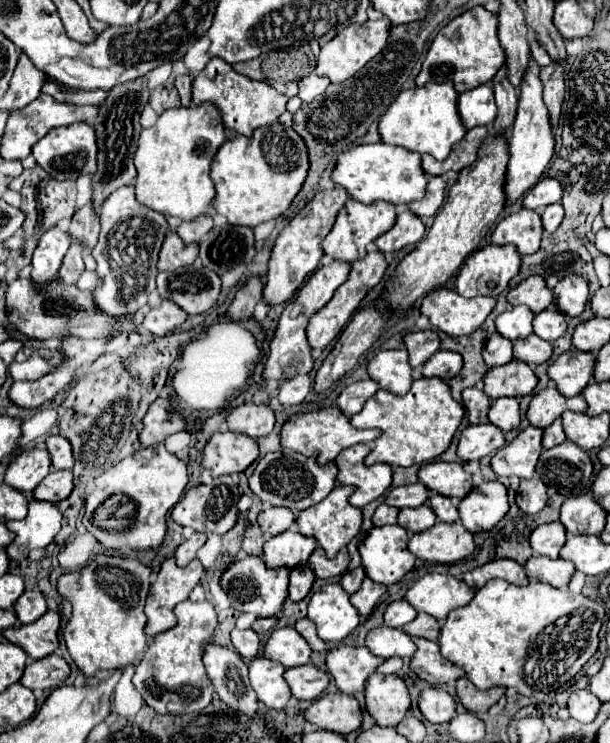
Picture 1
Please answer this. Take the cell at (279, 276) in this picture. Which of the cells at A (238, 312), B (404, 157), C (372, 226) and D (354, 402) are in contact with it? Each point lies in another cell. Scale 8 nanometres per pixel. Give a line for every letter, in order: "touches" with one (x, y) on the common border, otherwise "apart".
A: touches (262, 288)
B: touches (344, 189)
C: touches (332, 227)
D: apart

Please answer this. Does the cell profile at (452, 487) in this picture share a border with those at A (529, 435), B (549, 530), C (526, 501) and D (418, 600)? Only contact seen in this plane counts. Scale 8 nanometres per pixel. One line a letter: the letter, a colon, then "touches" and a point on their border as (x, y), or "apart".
A: apart
B: apart
C: apart
D: apart

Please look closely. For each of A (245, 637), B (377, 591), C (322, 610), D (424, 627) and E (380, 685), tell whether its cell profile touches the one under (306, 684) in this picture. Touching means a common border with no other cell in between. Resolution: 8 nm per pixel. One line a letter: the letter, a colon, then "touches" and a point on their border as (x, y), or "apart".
A: apart
B: apart
C: apart
D: apart
E: apart

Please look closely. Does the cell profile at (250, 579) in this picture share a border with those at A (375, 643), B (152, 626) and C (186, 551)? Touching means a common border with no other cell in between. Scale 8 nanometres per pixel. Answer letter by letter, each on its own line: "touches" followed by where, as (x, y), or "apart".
A: apart
B: apart
C: apart

